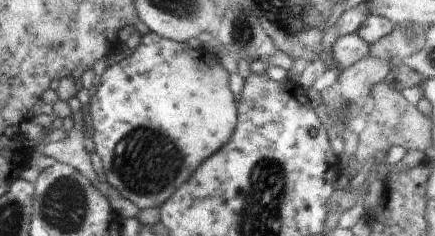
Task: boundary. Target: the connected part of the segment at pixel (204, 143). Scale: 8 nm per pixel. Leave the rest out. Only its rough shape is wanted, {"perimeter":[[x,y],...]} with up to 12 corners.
{"perimeter":[[152,32],[89,103],[107,185],[160,207],[238,121],[215,50]]}

